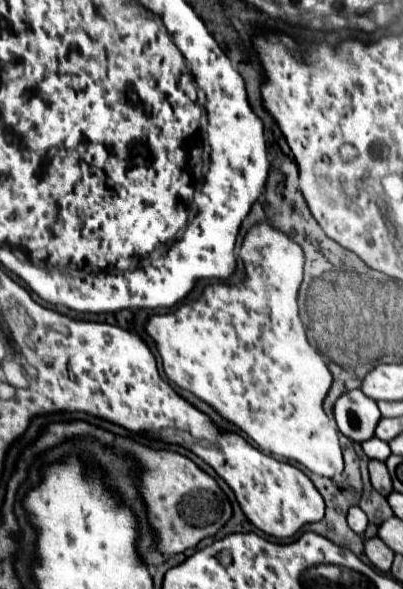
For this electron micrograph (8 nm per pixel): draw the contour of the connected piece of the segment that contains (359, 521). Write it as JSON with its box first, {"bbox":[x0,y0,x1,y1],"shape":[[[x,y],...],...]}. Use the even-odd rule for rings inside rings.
{"bbox":[347,506,367,536],"shape":[[[359,506],[349,508],[349,512],[347,512],[347,522],[349,522],[349,528],[351,528],[353,532],[357,532],[357,534],[363,536],[363,532],[365,532],[365,528],[367,528],[367,516],[365,516],[365,512],[363,512]]]}

